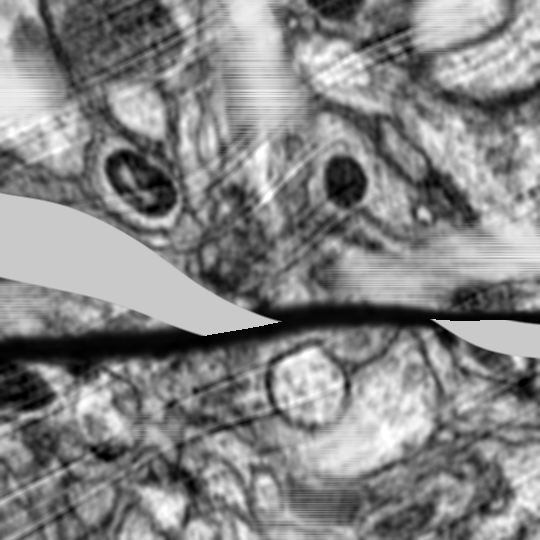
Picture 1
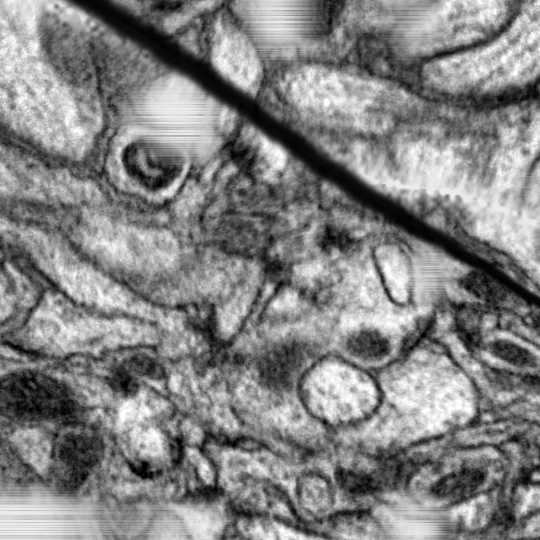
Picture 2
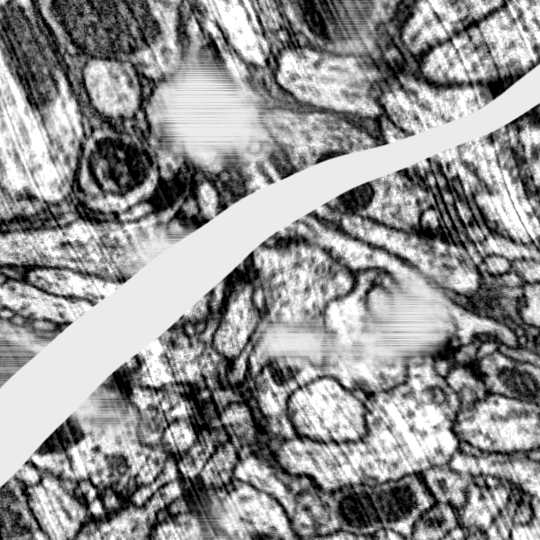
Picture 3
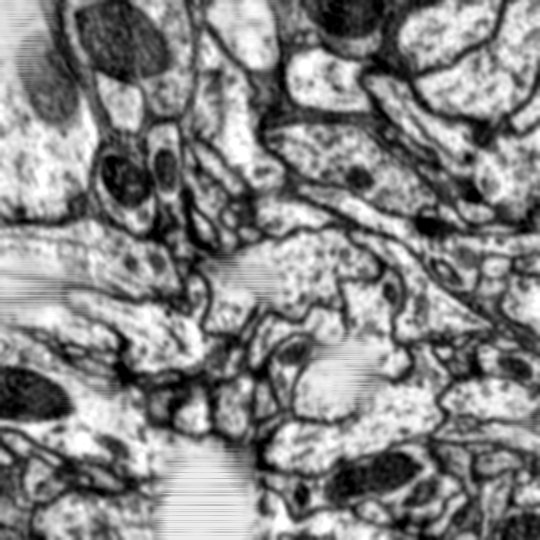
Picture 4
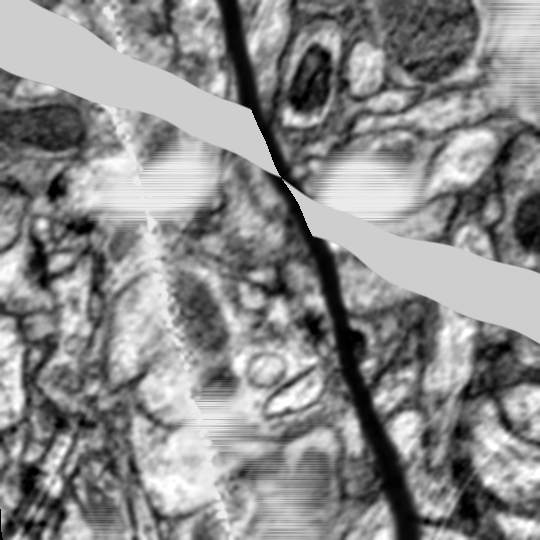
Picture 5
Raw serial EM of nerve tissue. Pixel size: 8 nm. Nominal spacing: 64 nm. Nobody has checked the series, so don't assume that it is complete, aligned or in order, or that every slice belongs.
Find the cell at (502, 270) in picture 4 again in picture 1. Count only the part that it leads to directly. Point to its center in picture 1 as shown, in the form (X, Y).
(344, 166)

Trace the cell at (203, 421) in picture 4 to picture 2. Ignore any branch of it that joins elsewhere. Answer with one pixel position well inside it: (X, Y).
(193, 435)

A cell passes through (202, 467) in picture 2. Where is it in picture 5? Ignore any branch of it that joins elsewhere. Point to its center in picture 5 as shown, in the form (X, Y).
(55, 263)

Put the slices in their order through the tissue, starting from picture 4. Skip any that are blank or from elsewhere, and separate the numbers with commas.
4, 3, 1, 2, 5

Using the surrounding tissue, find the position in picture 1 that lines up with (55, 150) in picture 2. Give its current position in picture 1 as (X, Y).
(31, 151)

